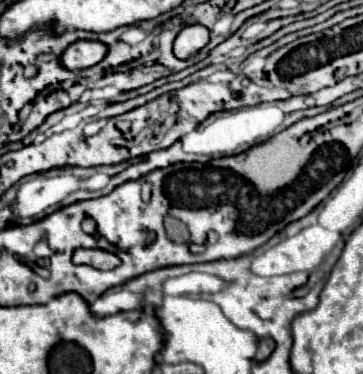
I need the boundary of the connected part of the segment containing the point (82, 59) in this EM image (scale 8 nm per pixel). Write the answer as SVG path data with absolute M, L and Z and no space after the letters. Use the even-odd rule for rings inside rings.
M77 41L63 51L59 63L69 71L79 71L97 65L105 57L105 53L107 47L99 41Z

